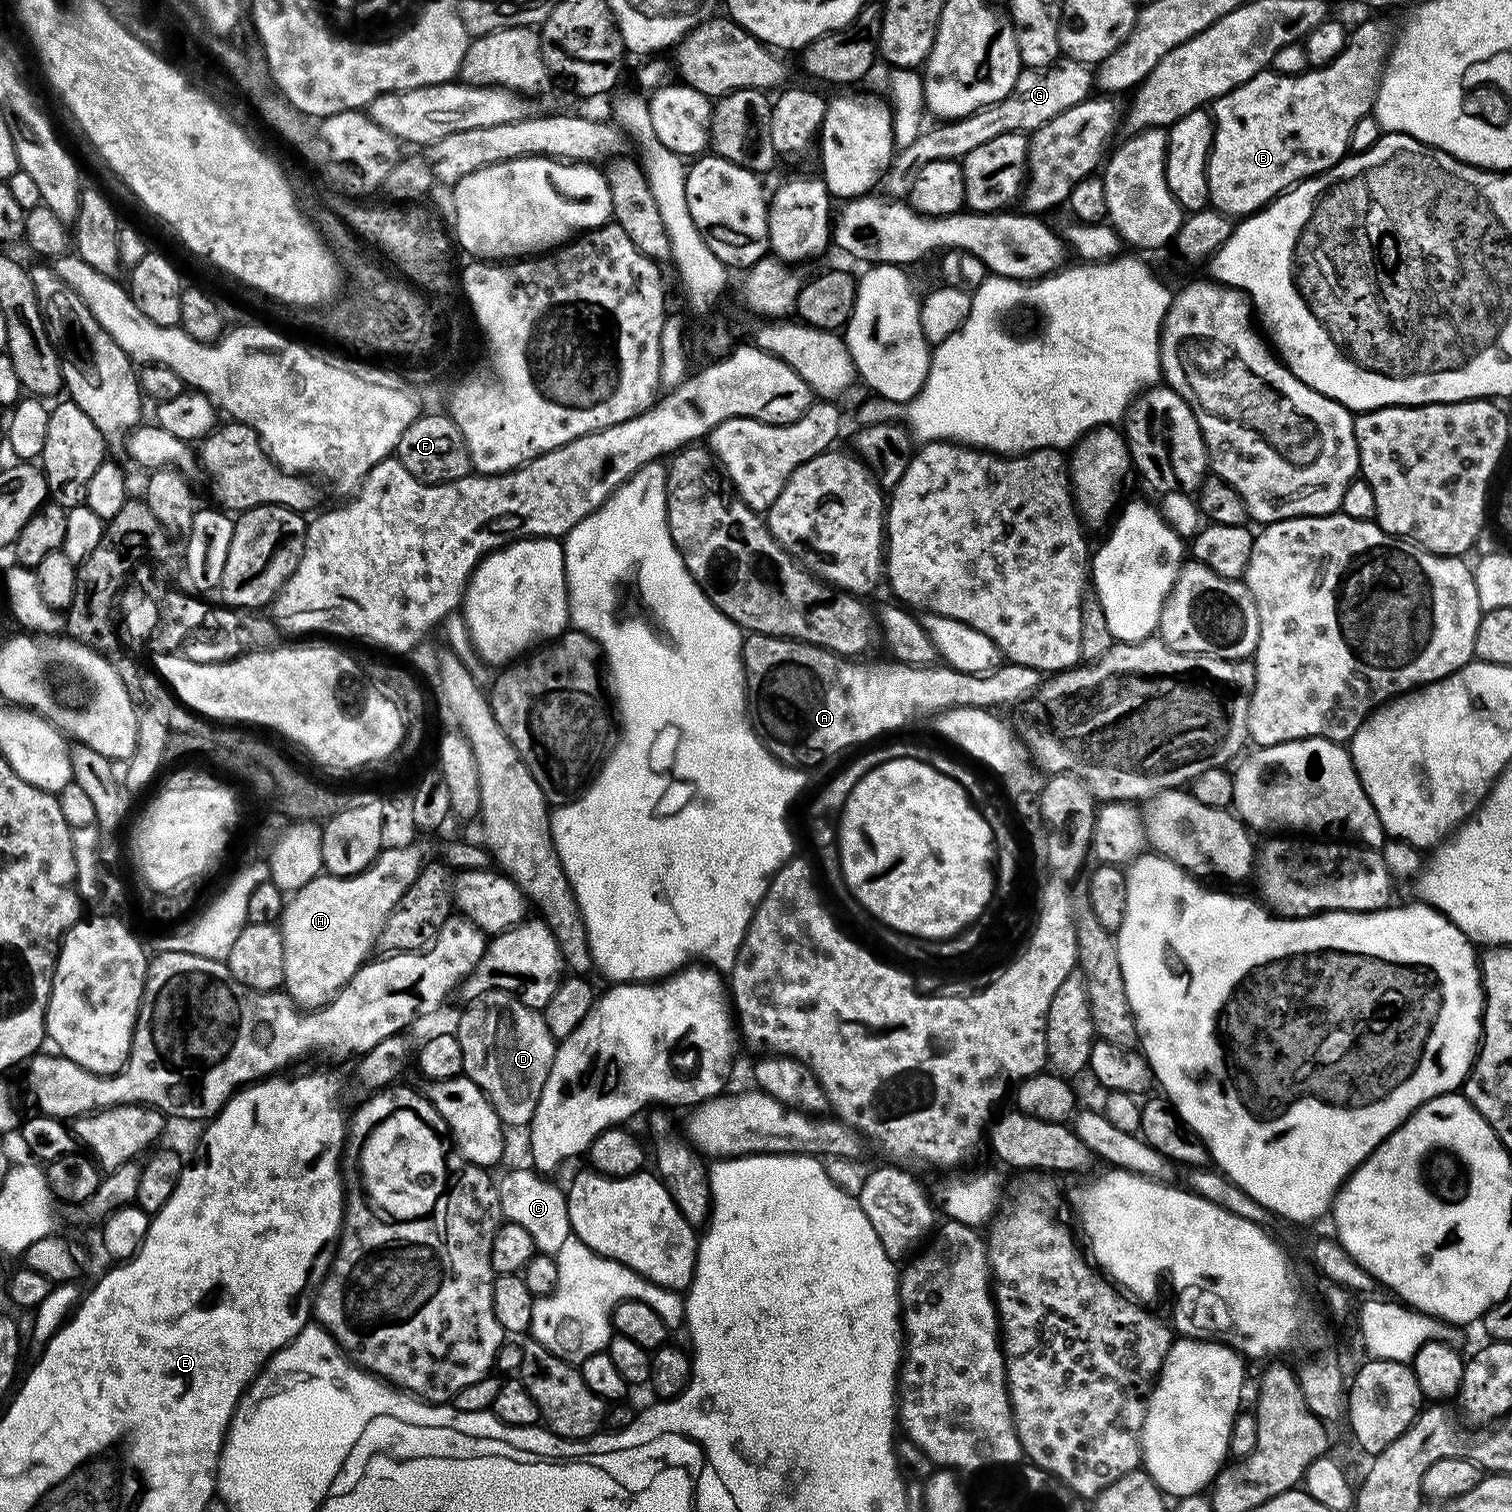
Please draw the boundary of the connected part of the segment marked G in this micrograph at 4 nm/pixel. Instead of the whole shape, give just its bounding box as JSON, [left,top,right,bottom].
[882,58,1094,201]

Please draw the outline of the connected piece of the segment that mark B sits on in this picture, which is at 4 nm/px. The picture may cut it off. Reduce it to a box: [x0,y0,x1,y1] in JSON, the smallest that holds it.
[1206,20,1393,218]

